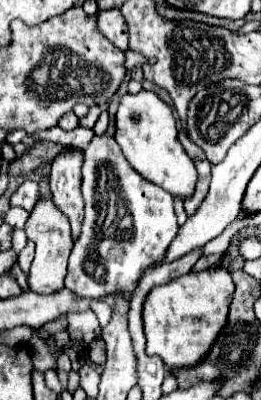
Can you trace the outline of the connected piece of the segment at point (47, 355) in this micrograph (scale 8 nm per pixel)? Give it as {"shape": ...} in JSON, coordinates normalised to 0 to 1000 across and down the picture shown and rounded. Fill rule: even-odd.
{"shape":[[[134,825],[134,835],[126,835],[126,845],[111,850],[111,865],[119,865],[119,875],[126,875],[126,905],[134,905],[134,920],[142,920],[149,930],[180,930],[180,925],[211,925],[211,920],[218,920],[218,910],[211,910],[195,880],[188,880],[188,870],[180,870],[180,860],[165,860],[165,850],[157,850],[149,835],[142,835],[142,825]]]}

